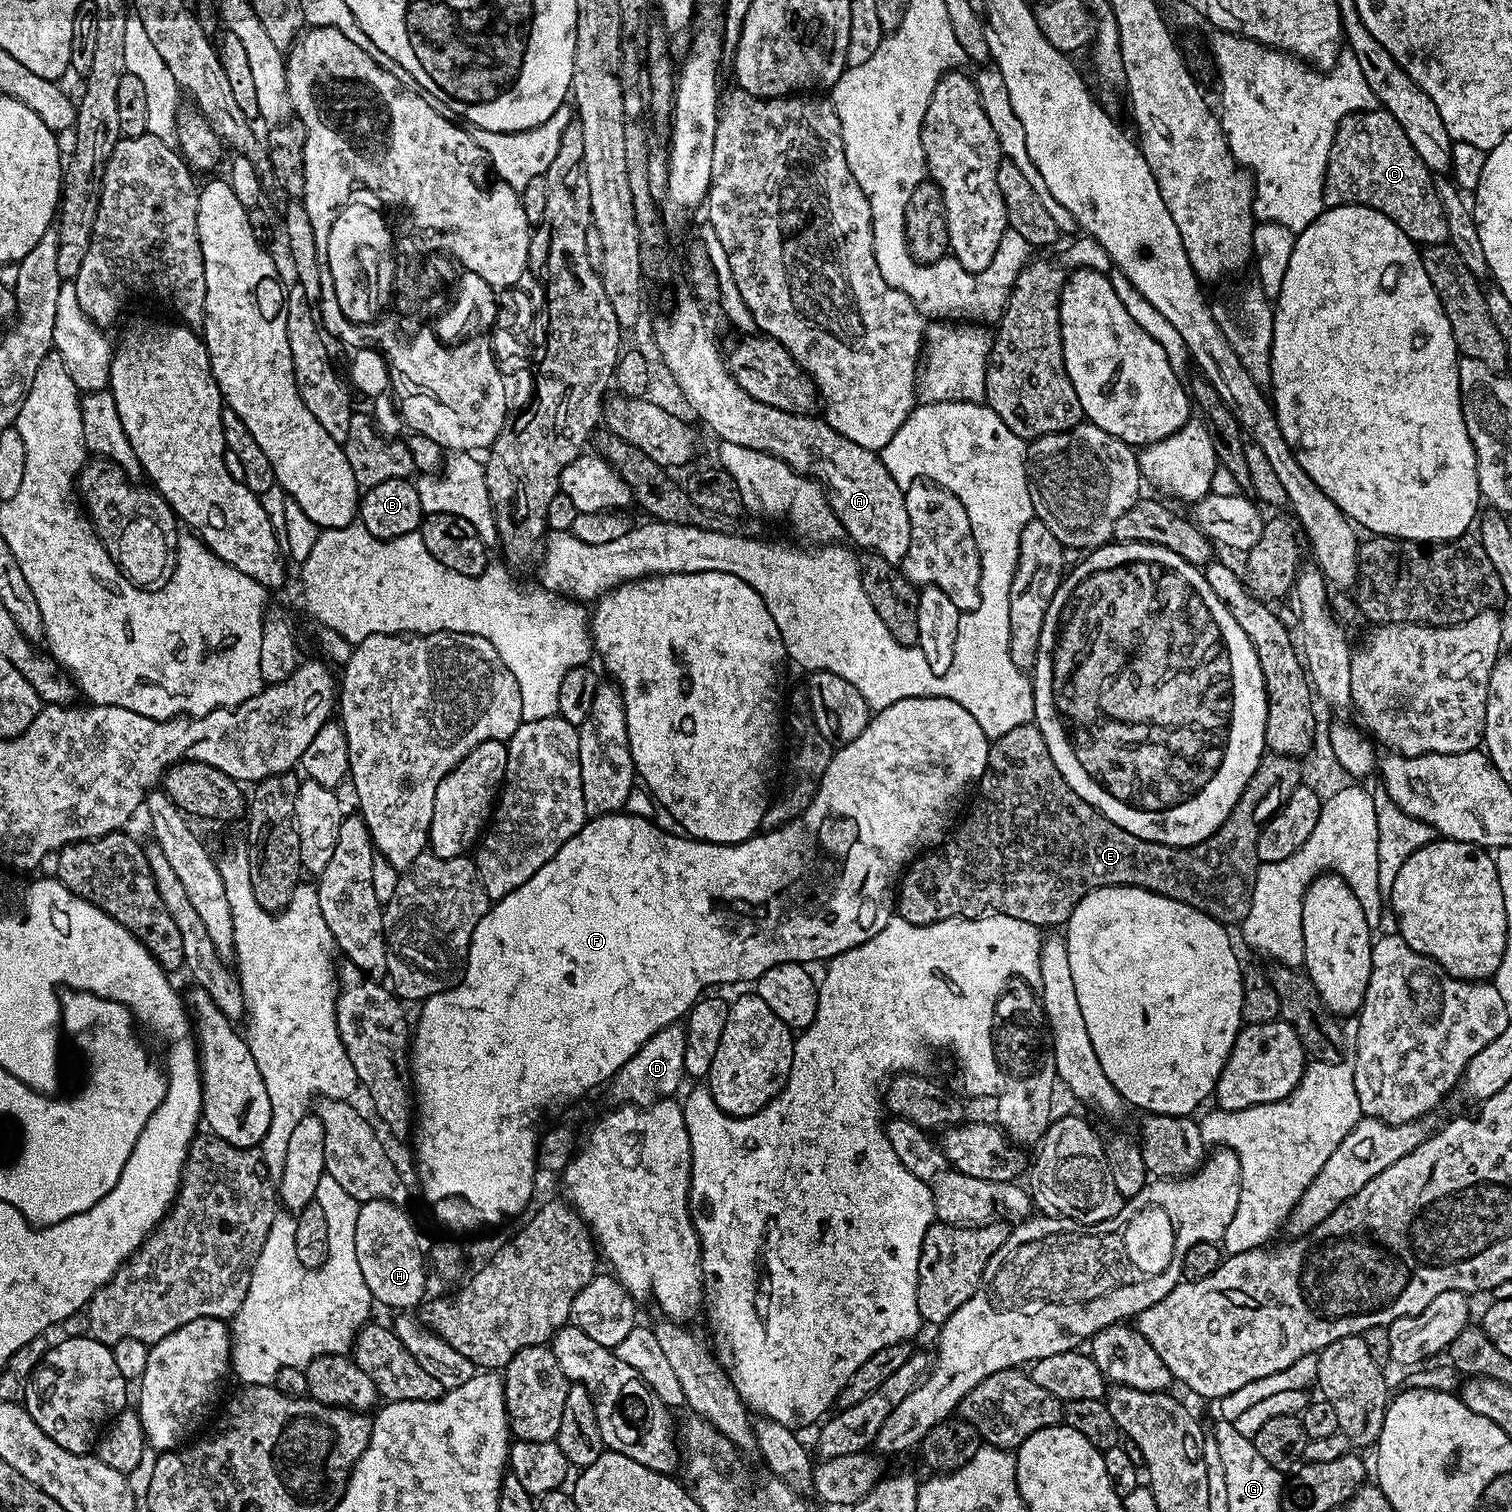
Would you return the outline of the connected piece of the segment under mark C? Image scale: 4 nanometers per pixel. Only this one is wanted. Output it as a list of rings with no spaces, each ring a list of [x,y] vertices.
[[[1376,106],[1367,112],[1349,112],[1336,125],[1334,142],[1328,155],[1328,169],[1324,175],[1324,206],[1337,208],[1343,204],[1357,204],[1378,210],[1386,214],[1412,239],[1418,246],[1442,244],[1447,241],[1447,216],[1443,212],[1442,202],[1435,192],[1433,173],[1418,158],[1414,146],[1410,146],[1410,138],[1406,138],[1402,126],[1398,126],[1398,118]]]

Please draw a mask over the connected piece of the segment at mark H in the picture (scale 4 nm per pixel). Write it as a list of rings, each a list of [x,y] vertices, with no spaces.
[[[390,1200],[366,1201],[361,1203],[358,1226],[354,1226],[359,1267],[362,1278],[366,1278],[366,1286],[370,1286],[373,1301],[388,1308],[400,1308],[396,1310],[412,1310],[416,1303],[419,1305],[425,1299],[424,1287],[428,1284],[429,1272],[425,1249],[424,1252],[420,1249],[420,1236],[404,1211],[401,1205],[392,1204]]]

